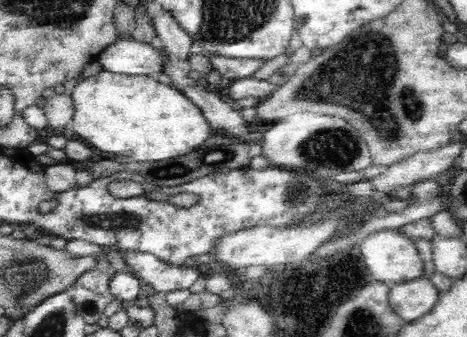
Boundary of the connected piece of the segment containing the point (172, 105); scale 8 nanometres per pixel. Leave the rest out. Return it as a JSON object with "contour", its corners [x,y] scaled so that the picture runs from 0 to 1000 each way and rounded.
{"contour":[[[216,208],[208,223],[169,240],[150,285],[161,329],[148,386],[158,409],[195,424],[195,436],[212,448],[268,460],[285,478],[349,478],[358,466],[413,454],[458,395],[426,315],[392,267],[364,246],[355,252],[340,243],[332,226],[270,226]]]}

